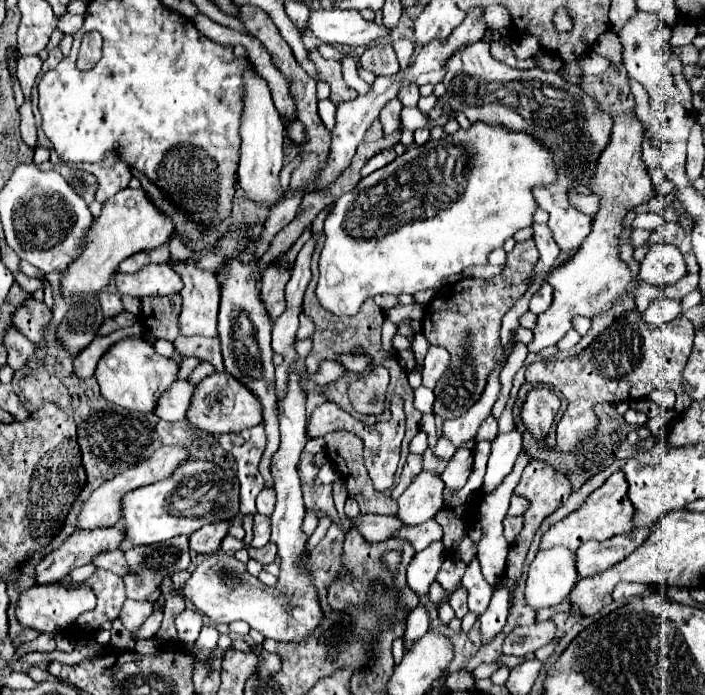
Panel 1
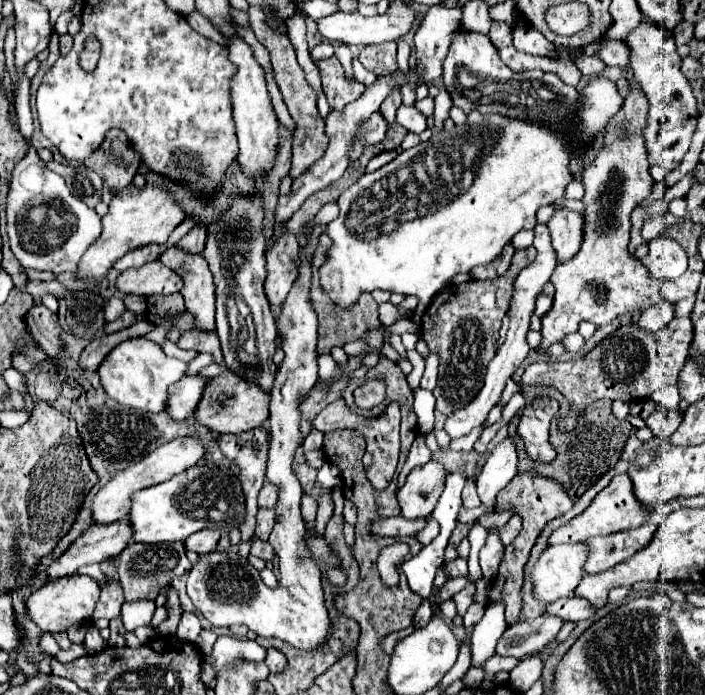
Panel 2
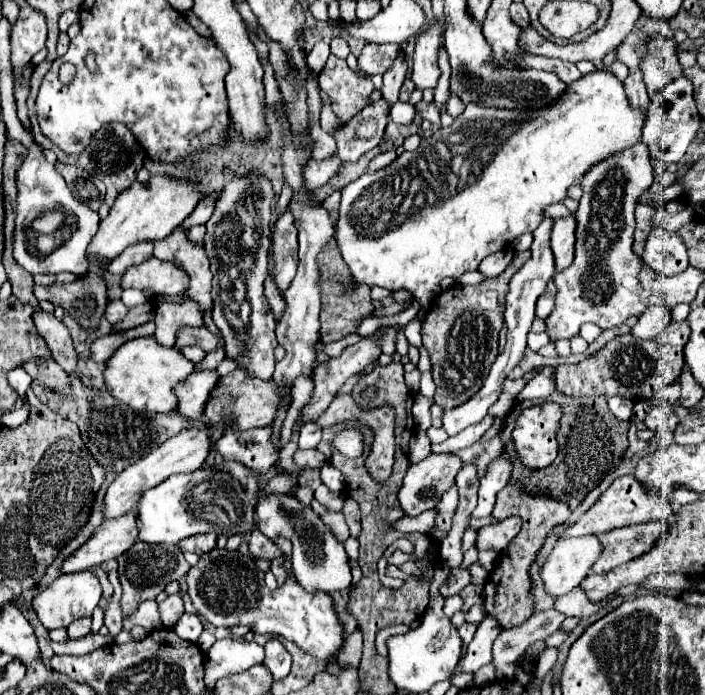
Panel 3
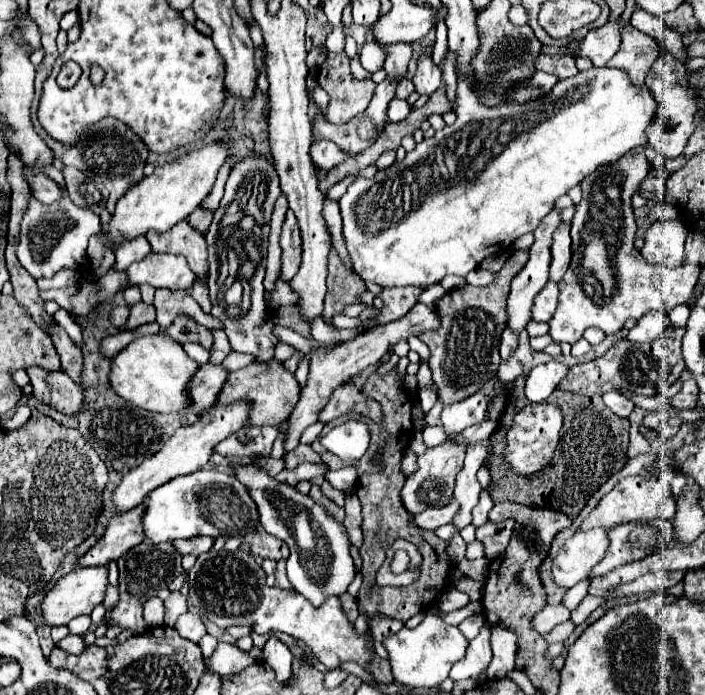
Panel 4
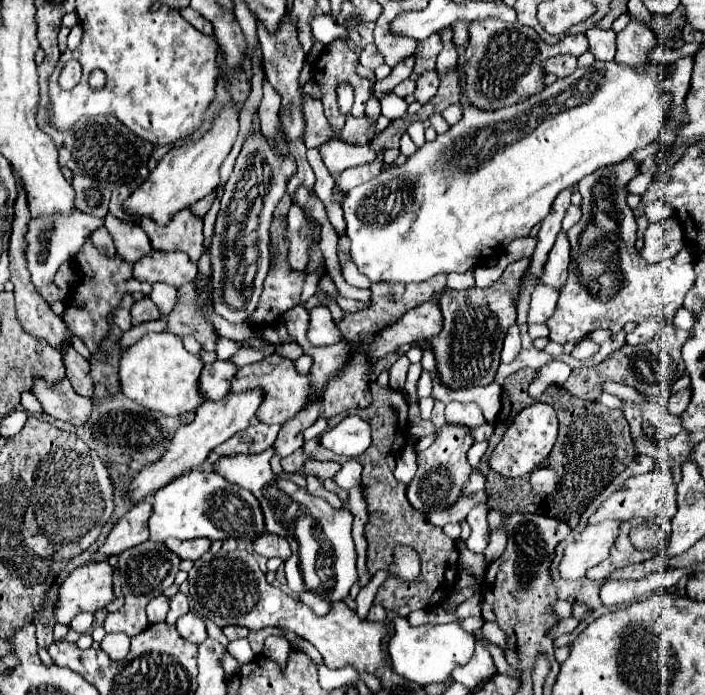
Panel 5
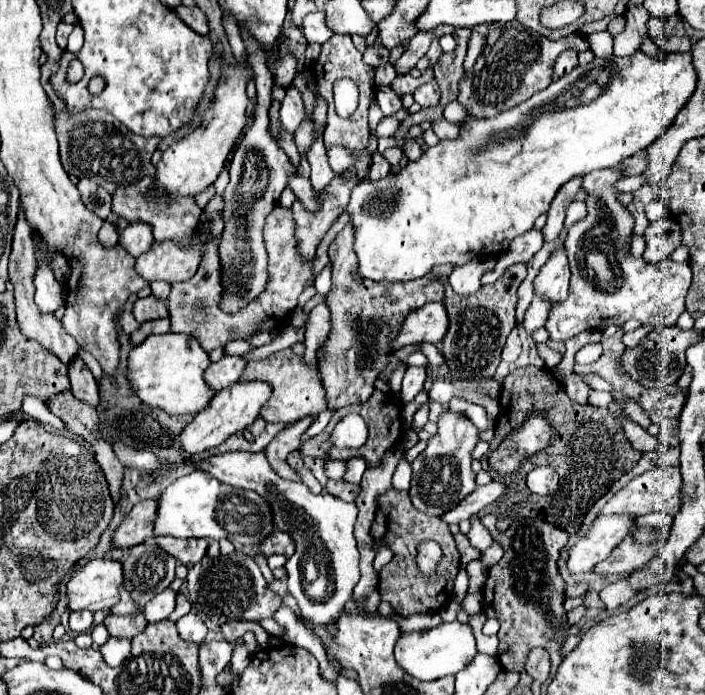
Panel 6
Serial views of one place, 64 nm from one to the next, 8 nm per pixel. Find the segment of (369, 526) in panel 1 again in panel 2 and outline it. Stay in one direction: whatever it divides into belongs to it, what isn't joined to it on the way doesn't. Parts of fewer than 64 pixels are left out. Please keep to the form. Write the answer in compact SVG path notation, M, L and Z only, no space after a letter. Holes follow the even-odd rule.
M402 516L396 518L376 518L370 524L372 536L414 536L418 530L422 530L426 520L404 520Z

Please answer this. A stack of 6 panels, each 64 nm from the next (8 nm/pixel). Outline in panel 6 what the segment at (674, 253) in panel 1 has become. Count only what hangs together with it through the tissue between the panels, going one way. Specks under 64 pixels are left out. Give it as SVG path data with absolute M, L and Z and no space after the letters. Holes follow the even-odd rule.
M672 218L650 222L650 226L644 232L644 240L646 250L642 258L650 264L656 264L660 260L666 260L682 244L680 226Z

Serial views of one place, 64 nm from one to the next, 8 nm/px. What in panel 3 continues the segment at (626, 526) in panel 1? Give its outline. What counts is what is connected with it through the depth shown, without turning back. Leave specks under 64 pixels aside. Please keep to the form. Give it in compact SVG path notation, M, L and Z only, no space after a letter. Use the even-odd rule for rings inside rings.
M620 476L612 482L608 492L604 492L596 504L572 526L568 526L560 538L576 538L576 536L588 536L588 534L602 534L614 528L624 528L624 526L634 526L634 524L644 524L660 518L668 518L672 514L670 504L666 502L664 496L652 496L652 492L644 492L640 488L640 482L634 476Z

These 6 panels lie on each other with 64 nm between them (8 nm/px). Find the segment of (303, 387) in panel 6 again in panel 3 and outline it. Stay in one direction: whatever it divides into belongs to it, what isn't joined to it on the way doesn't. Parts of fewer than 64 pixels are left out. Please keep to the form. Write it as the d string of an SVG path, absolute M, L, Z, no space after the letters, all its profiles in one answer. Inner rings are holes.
M236 368L216 382L204 406L204 418L208 424L218 424L226 416L232 416L232 420L228 422L228 428L232 430L262 428L262 426L272 424L276 416L276 406L278 406L278 388L274 380L262 382L260 378L248 378L248 374L242 368Z

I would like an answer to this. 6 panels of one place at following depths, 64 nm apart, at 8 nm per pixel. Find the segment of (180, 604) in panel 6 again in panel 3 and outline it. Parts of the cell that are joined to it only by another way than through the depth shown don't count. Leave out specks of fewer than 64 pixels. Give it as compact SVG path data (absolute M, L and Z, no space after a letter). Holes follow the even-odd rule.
M172 594L164 602L160 602L158 604L158 612L160 612L160 620L162 622L176 622L184 612L180 594Z

